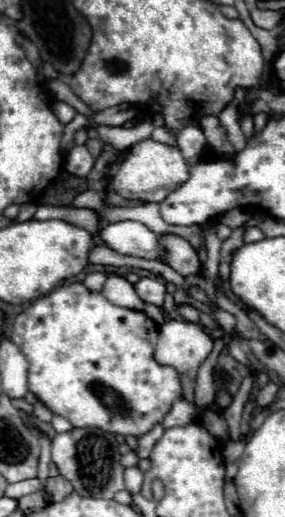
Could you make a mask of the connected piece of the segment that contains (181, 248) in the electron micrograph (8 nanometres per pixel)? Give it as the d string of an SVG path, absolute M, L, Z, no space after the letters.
M165 235L161 237L163 247L167 249L167 265L173 267L181 275L197 275L201 269L197 251L181 237L177 235Z

